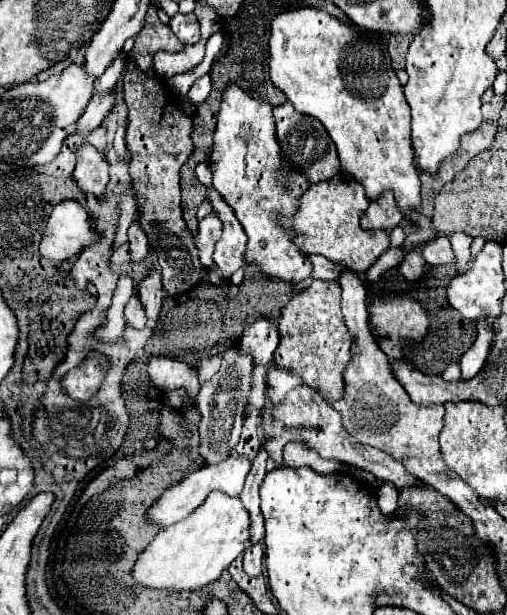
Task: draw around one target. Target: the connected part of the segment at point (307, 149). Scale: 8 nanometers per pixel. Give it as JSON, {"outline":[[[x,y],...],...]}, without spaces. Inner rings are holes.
{"outline":[[[284,103],[280,107],[274,107],[274,119],[276,119],[278,141],[282,145],[286,159],[292,165],[296,165],[302,173],[306,173],[310,183],[326,181],[340,171],[340,159],[336,157],[336,145],[332,145],[332,139],[328,137],[326,129],[320,121],[316,121],[310,115],[296,113],[292,103]]]}

